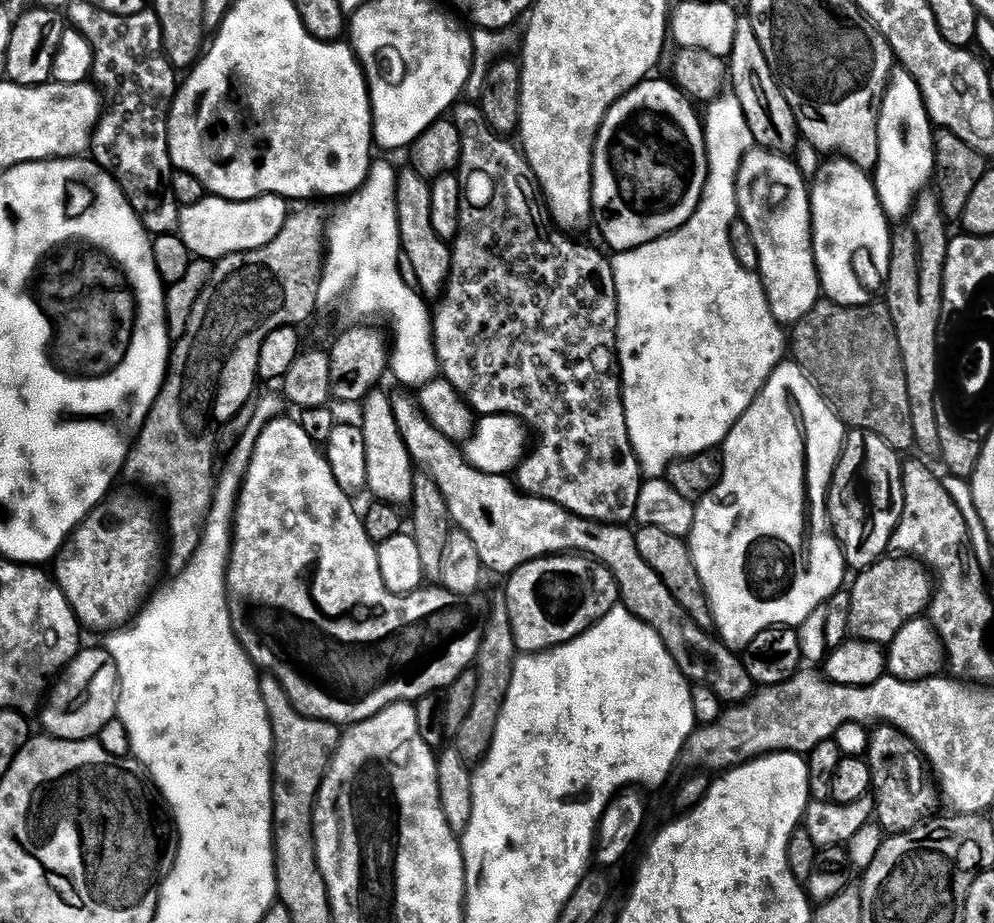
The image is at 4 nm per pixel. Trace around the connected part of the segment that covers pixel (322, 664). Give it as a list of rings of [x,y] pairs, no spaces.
[[[281,418],[271,420],[262,430],[258,442],[254,446],[254,454],[250,458],[250,466],[244,475],[244,484],[236,501],[236,515],[232,529],[232,553],[228,559],[228,609],[230,622],[234,626],[234,634],[238,642],[246,650],[257,669],[275,676],[276,681],[286,690],[290,702],[304,716],[315,720],[329,720],[337,726],[351,726],[386,710],[392,704],[403,704],[421,700],[423,696],[431,696],[441,690],[447,690],[464,672],[475,665],[476,655],[482,642],[482,620],[467,608],[461,597],[448,592],[442,586],[424,586],[406,596],[394,594],[382,582],[382,574],[376,566],[376,549],[378,544],[367,536],[361,513],[356,513],[352,505],[353,497],[338,486],[334,478],[334,470],[330,466],[327,455],[306,435],[306,430],[295,419]]]

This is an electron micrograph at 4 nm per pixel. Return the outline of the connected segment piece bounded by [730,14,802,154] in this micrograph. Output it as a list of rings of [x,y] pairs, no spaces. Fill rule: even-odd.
[[[747,14],[741,15],[734,30],[734,46],[730,57],[730,84],[738,102],[742,102],[742,110],[746,114],[746,122],[750,126],[753,141],[767,152],[792,154],[796,143],[801,143],[800,127],[796,125],[794,110],[790,102],[786,102],[786,94],[780,88],[776,72],[770,66],[766,54],[762,50],[762,42],[758,42],[758,34],[754,34],[752,19]]]

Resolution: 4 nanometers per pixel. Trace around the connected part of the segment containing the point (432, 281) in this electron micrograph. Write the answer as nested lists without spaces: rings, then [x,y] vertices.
[[[410,166],[399,169],[396,177],[396,209],[398,210],[398,230],[400,246],[406,257],[406,264],[412,267],[416,275],[415,283],[425,297],[439,297],[448,282],[452,269],[452,250],[449,241],[443,240],[434,230],[434,222],[430,218],[430,194],[432,186],[422,174],[418,174]]]

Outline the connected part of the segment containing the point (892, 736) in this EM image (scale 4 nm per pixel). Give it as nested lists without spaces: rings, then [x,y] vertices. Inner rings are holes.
[[[881,723],[871,729],[866,761],[869,770],[872,771],[870,792],[876,801],[875,823],[888,836],[897,836],[918,827],[929,815],[927,812],[931,810],[938,794],[930,783],[925,761],[912,739],[900,729]],[[924,768],[926,773],[924,773]],[[928,780],[930,785],[928,785]]]

